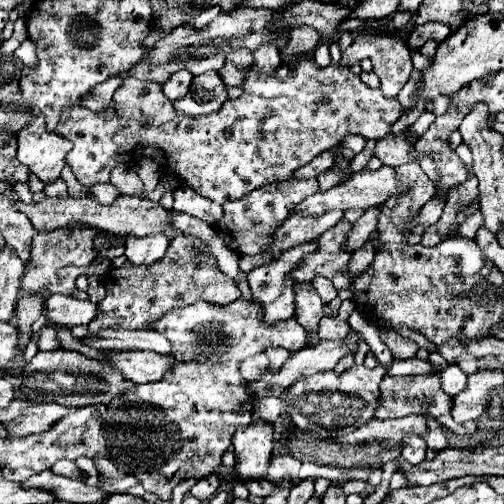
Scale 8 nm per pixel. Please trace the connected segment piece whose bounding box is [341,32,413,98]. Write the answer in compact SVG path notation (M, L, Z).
M359 32L353 40L353 44L349 48L343 50L343 58L345 64L355 64L361 62L363 58L369 58L373 62L373 72L379 76L381 80L381 92L385 92L385 96L395 98L397 92L401 92L401 88L407 84L407 80L411 78L413 72L413 64L411 64L411 50L407 48L407 44L391 34L379 34L379 32Z

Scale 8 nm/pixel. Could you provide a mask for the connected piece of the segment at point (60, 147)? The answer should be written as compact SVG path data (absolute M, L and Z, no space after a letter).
M41 116L19 130L17 142L17 160L29 166L39 180L49 184L59 178L71 144L55 132L45 132L45 120L41 120Z

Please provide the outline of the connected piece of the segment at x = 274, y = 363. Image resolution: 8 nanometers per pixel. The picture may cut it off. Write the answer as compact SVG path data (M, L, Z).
M267 348L265 354L267 354L269 362L271 362L269 364L269 370L273 370L273 372L277 372L283 366L283 362L291 356L291 352L285 350L285 348Z

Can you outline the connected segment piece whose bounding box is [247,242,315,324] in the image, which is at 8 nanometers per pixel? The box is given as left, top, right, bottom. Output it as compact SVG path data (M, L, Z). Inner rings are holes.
M299 244L299 246L293 246L291 250L285 250L283 254L279 254L271 264L265 264L265 266L259 266L255 270L249 272L247 276L247 282L251 286L251 294L253 294L253 300L259 302L261 306L261 320L265 324L275 324L279 320L289 320L293 316L293 310L295 310L295 300L293 300L293 284L291 280L285 280L285 272L289 272L289 268L295 268L301 258L307 254L307 252L313 252L315 250L315 244Z

